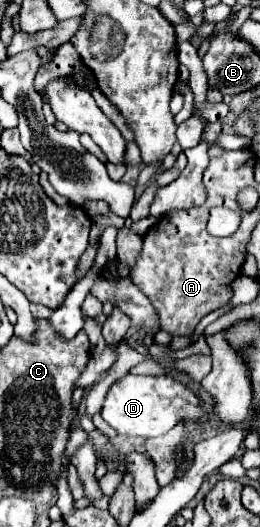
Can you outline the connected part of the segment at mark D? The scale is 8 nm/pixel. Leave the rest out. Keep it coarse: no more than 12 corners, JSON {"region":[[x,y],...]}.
{"region":[[125,375],[103,419],[121,435],[159,437],[207,421],[191,387]]}

